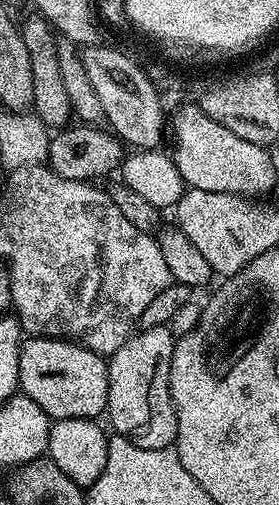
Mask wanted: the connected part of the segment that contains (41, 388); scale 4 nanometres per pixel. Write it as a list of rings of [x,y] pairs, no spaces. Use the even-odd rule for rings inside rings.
[[[27,337],[20,346],[18,385],[51,420],[93,418],[106,414],[108,362],[105,357],[65,338]]]

